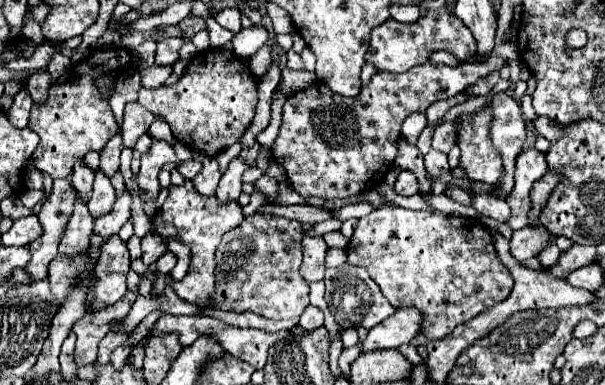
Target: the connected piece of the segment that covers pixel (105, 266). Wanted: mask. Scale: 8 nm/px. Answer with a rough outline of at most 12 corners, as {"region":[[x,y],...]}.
{"region":[[91,235],[101,249],[91,309],[127,293],[129,251],[117,237]]}

